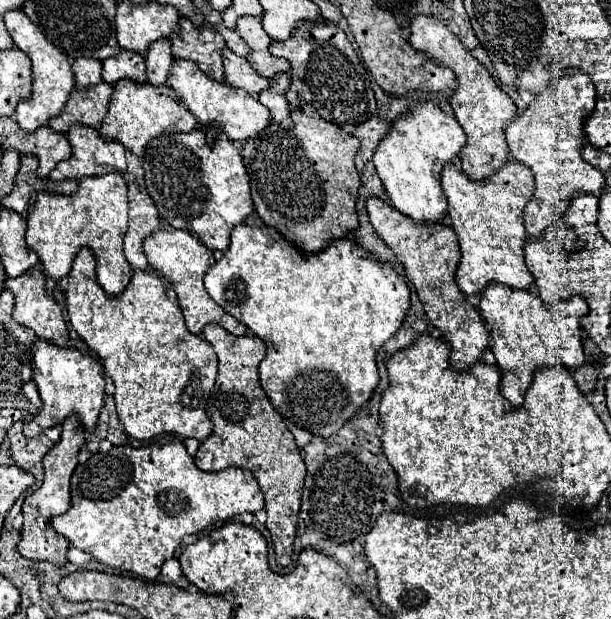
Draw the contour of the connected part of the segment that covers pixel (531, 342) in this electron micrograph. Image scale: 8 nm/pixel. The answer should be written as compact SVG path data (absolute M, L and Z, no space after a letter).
M491 282L481 294L479 312L491 332L491 352L501 370L501 394L515 408L521 408L525 390L539 368L551 364L565 364L571 372L583 368L585 354L581 320L587 316L587 302L581 296L551 306L541 302L533 290L515 290Z

